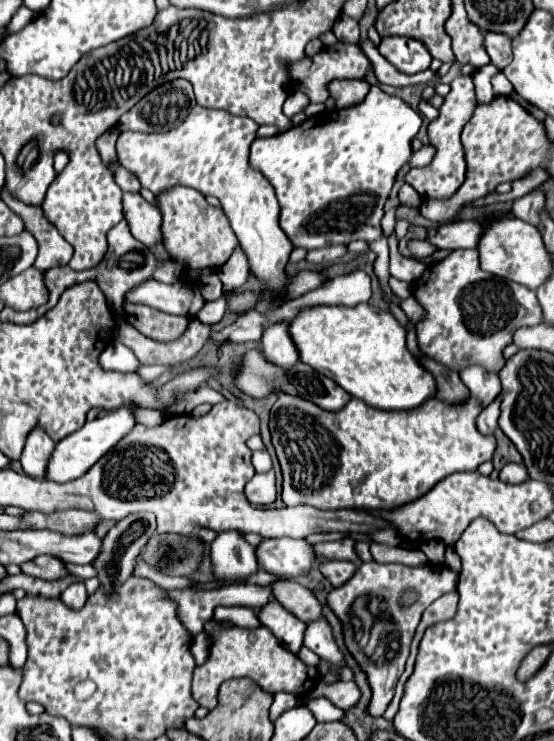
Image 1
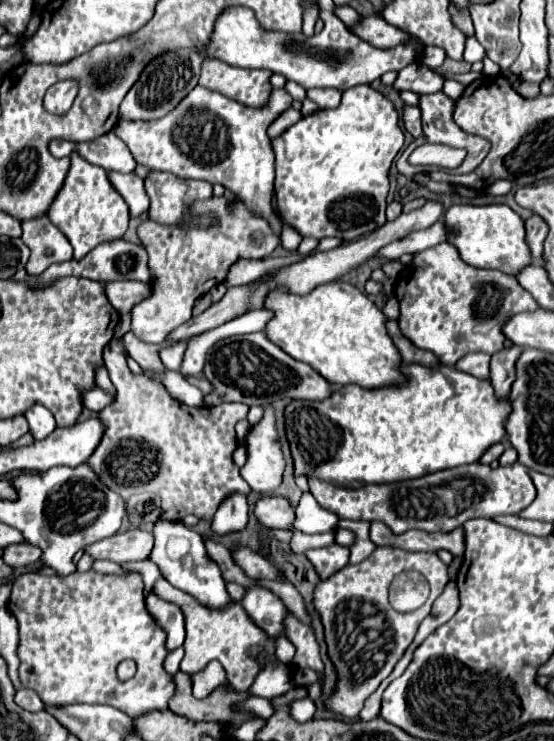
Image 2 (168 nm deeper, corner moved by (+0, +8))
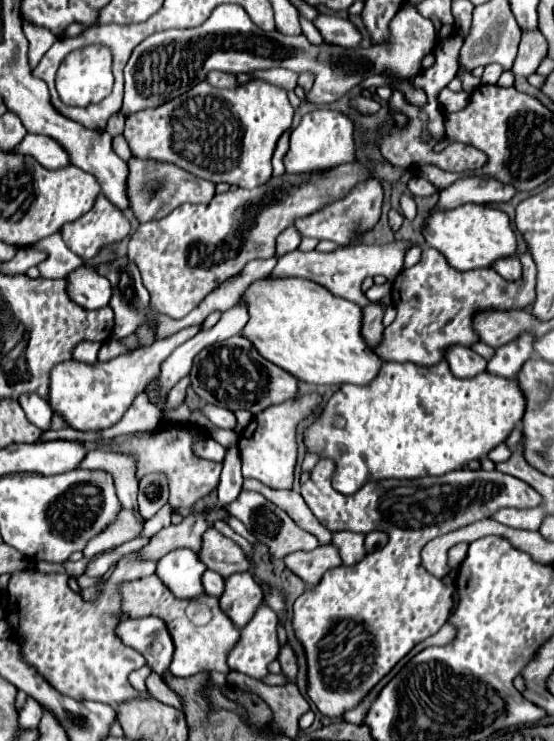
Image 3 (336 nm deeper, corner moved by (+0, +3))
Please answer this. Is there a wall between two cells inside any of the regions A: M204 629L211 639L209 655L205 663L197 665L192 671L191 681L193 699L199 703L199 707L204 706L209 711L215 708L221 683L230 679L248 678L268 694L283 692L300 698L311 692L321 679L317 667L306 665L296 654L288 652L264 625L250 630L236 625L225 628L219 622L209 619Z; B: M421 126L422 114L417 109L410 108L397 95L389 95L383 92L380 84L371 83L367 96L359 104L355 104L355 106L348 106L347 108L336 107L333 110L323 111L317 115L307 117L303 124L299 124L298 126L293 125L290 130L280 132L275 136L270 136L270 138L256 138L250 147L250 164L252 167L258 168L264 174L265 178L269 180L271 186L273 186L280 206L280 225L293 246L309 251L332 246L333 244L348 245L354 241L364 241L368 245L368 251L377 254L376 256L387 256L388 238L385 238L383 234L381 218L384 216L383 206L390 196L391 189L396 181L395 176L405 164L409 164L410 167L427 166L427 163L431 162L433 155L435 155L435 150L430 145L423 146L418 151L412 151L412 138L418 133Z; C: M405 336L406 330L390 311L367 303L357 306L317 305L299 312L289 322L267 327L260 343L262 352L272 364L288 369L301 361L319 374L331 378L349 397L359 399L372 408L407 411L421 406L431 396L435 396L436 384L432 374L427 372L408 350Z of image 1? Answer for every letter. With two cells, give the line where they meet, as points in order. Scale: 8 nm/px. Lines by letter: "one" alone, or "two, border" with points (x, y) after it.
A: one
B: one
C: two, border (289, 322), (287, 326), (288, 336), (300, 360)

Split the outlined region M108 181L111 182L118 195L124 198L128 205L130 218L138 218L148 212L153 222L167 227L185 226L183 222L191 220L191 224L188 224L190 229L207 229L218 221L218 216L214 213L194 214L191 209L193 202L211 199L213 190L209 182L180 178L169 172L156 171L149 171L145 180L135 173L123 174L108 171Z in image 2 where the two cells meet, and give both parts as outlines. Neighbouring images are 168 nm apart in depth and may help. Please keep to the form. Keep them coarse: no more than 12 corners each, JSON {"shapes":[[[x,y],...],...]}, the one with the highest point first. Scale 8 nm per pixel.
{"shapes":[[[108,171],[130,218],[148,212],[150,199],[137,174]],[[149,171],[148,216],[167,227],[207,229],[214,213],[194,214],[211,199],[209,182]]]}

